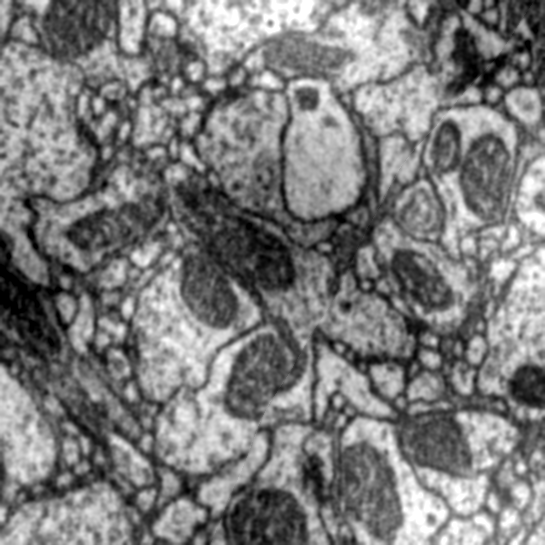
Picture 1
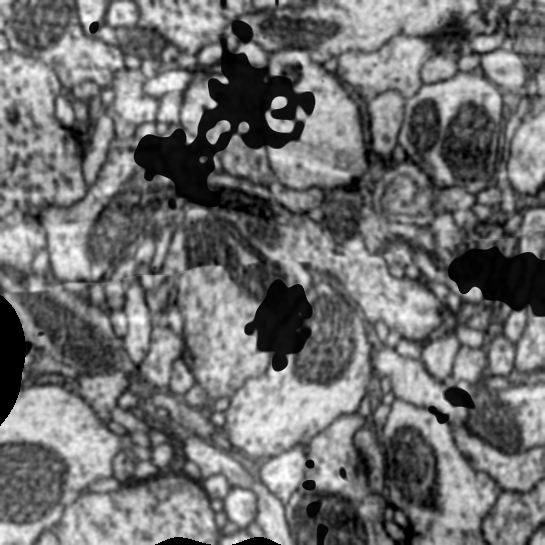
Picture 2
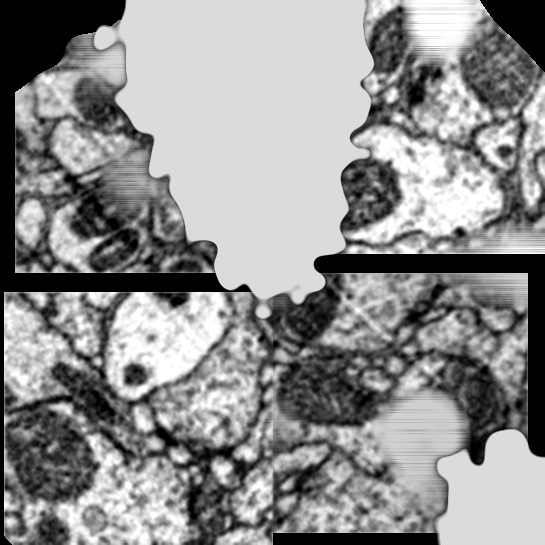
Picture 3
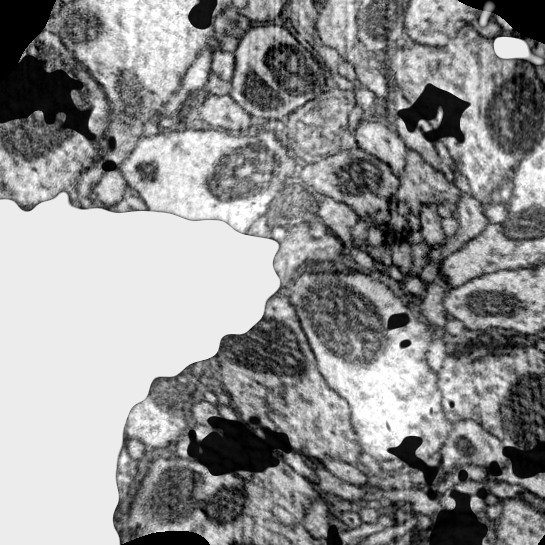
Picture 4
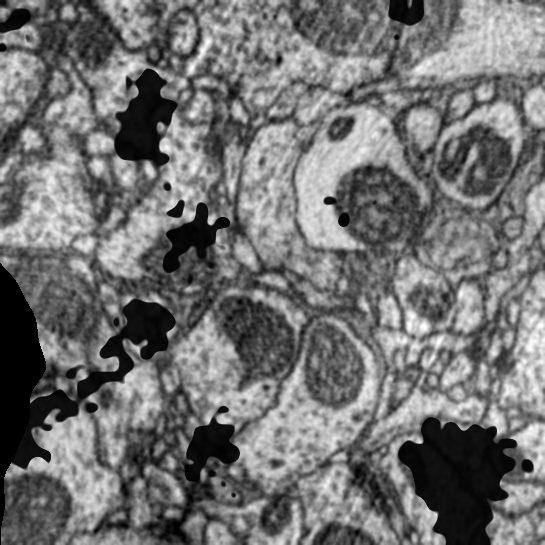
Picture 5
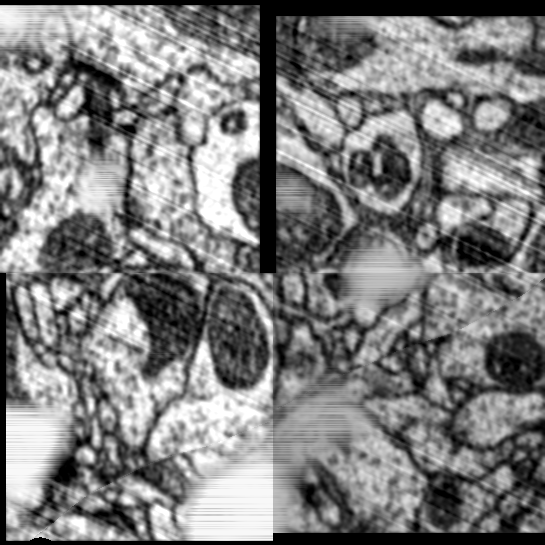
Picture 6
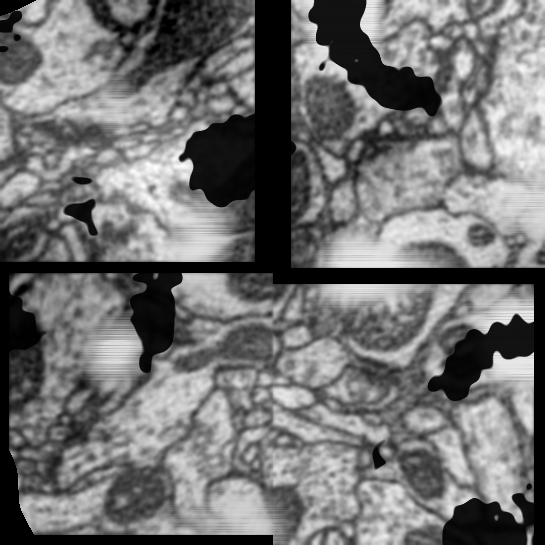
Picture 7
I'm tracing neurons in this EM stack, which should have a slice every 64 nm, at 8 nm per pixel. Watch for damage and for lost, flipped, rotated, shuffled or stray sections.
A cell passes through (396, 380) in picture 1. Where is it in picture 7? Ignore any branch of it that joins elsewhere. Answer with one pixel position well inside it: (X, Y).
(288, 422)

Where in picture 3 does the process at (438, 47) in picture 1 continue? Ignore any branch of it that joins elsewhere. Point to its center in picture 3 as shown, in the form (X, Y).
(70, 314)

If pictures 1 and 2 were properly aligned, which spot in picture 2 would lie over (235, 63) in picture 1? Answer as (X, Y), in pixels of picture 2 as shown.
(208, 40)

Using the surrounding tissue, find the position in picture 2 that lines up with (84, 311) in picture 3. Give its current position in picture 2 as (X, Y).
(384, 79)

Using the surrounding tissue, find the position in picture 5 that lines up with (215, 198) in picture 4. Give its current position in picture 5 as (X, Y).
(340, 200)

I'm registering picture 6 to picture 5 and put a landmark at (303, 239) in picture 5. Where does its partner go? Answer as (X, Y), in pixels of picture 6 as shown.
(202, 226)

